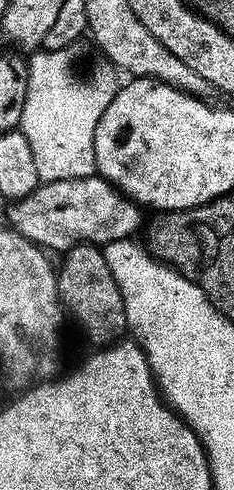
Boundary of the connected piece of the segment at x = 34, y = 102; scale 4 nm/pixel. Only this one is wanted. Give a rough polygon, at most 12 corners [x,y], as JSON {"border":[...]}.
{"border":[[73,48],[28,57],[20,126],[39,182],[94,164],[116,84]]}

